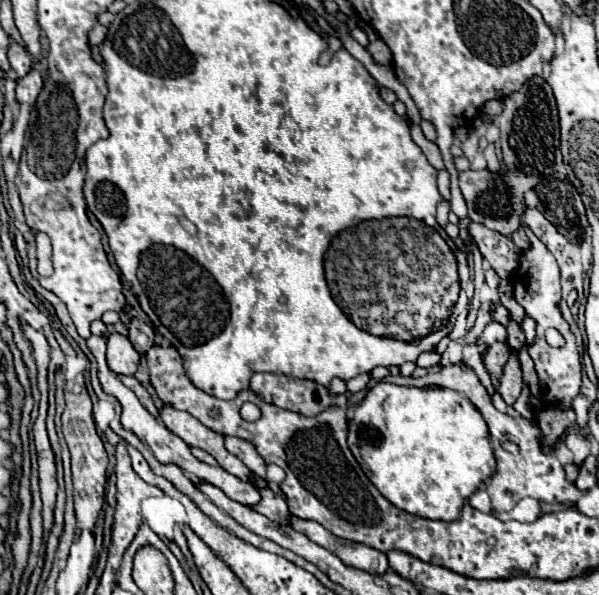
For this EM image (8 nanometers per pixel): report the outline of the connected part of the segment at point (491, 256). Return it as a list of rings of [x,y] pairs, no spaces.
[[[477,222],[469,224],[469,234],[483,258],[491,264],[491,268],[495,268],[500,278],[507,278],[517,268],[521,250],[510,236],[503,236]]]

